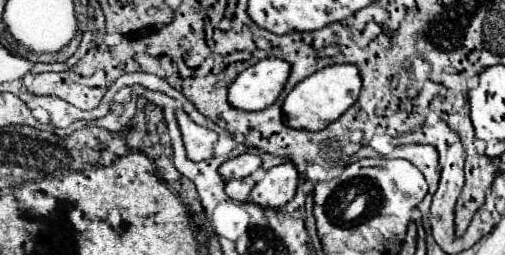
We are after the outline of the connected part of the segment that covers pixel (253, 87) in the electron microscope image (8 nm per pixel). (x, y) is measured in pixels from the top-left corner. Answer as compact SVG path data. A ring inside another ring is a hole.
M265 58L241 72L229 86L229 104L235 110L257 112L269 108L281 94L289 76L289 64L277 58Z

